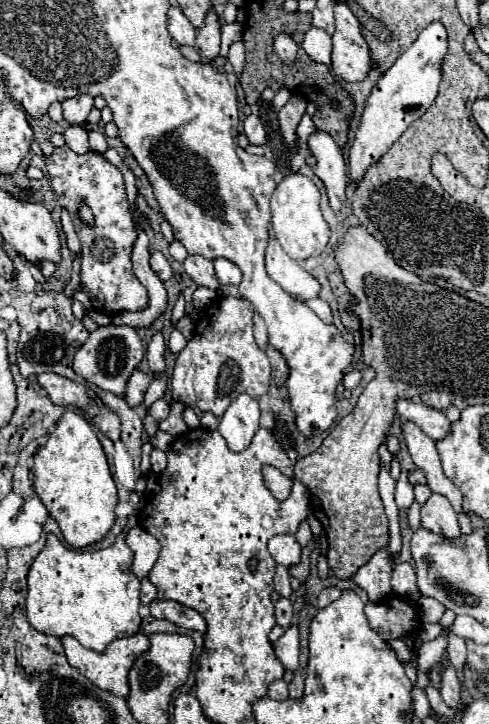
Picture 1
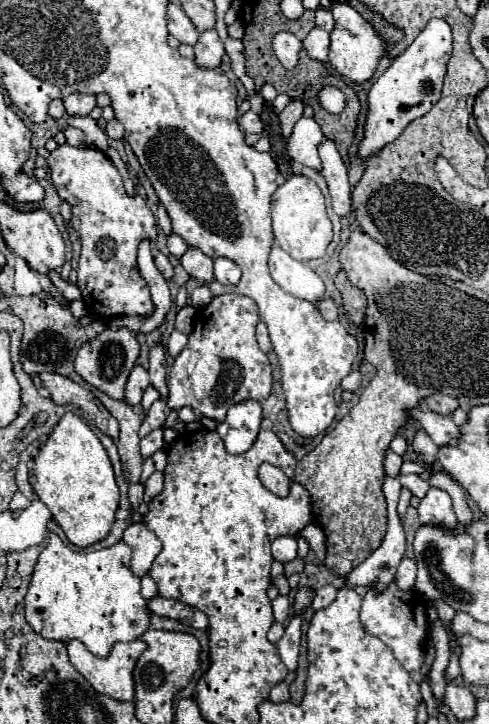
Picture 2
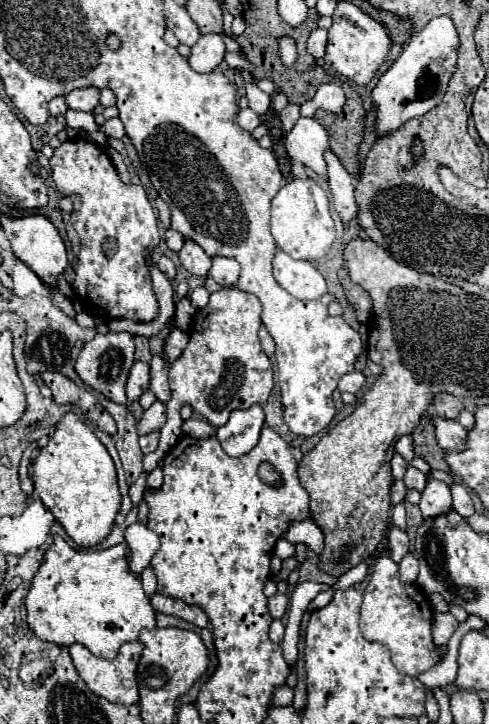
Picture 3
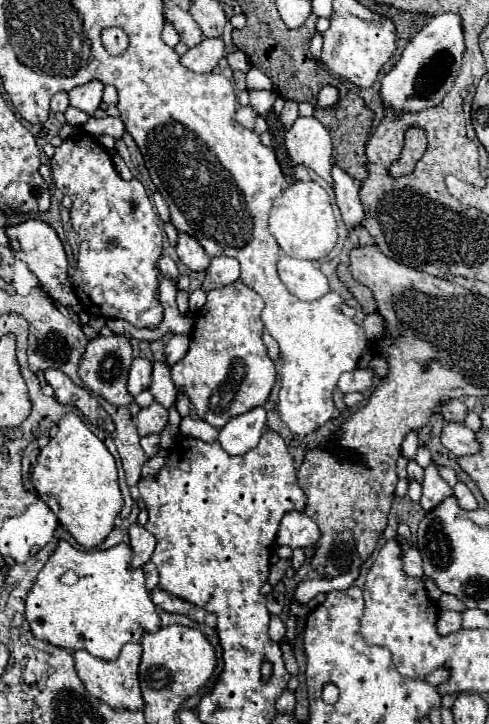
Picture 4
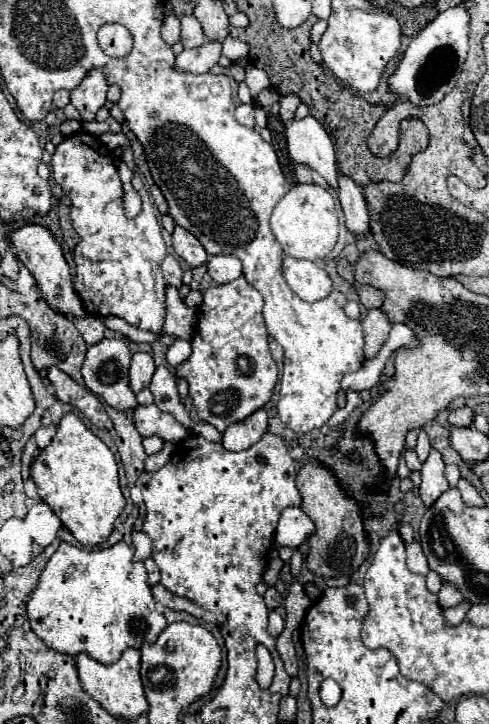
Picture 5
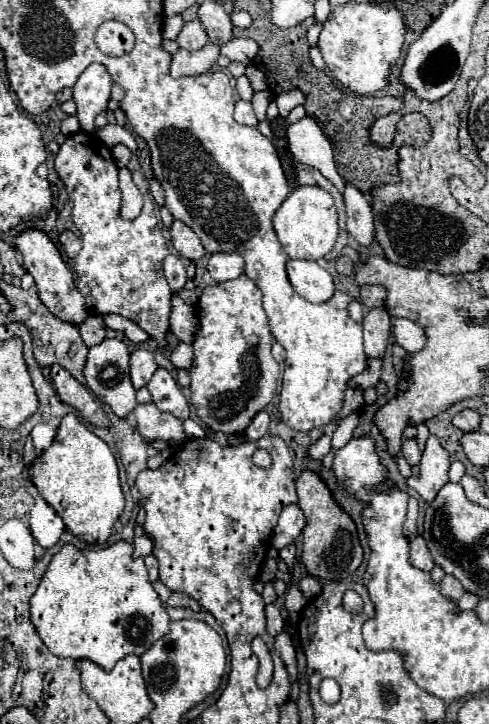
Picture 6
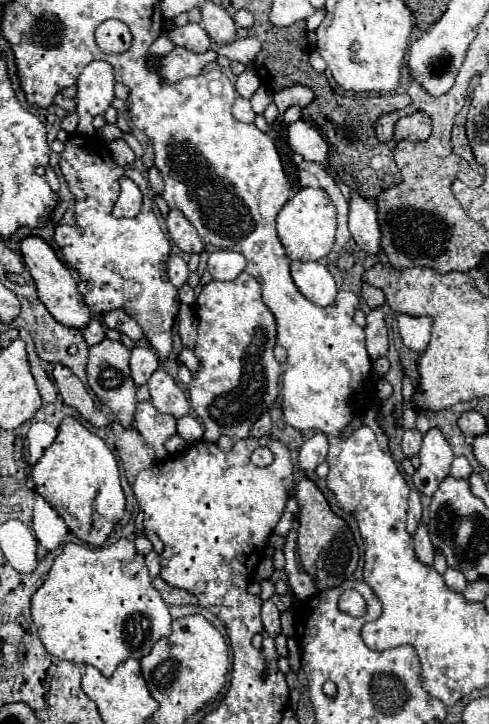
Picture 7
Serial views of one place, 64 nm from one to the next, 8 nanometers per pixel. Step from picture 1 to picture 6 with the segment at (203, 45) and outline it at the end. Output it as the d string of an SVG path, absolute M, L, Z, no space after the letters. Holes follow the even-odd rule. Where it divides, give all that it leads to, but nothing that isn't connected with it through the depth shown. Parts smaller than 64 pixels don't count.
M206 44L202 50L188 52L188 50L178 50L172 54L172 64L170 64L170 76L172 78L182 78L182 76L198 76L210 70L210 66L218 60L218 46L216 44Z

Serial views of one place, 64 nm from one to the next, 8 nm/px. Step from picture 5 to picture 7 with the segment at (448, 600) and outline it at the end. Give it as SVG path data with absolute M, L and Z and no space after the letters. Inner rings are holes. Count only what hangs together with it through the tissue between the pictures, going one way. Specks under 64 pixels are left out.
M448 568L444 572L444 580L446 580L446 586L456 592L464 592L464 588L468 586L468 580L464 580L464 574L456 572L456 568Z

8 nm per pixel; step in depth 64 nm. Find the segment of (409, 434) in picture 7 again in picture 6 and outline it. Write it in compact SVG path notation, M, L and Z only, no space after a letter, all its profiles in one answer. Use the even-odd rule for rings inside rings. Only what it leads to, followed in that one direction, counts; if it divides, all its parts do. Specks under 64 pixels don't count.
M404 438L402 440L402 450L400 454L408 460L410 466L416 466L420 462L420 448L418 448L418 442L416 438Z

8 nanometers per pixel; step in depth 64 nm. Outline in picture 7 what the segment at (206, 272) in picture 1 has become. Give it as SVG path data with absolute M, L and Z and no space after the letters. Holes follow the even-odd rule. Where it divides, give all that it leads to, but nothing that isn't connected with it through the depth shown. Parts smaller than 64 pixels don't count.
M170 208L168 212L168 218L166 218L166 228L168 228L168 234L172 238L172 242L184 250L184 252L196 252L200 254L204 250L202 246L202 240L196 232L196 228L190 224L190 220L176 208Z

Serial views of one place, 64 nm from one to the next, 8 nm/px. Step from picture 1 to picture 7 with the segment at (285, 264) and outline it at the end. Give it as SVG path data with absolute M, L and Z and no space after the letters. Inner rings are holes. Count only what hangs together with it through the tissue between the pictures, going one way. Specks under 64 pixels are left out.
M292 262L290 272L298 290L316 306L330 306L336 298L336 284L328 268L320 262Z

